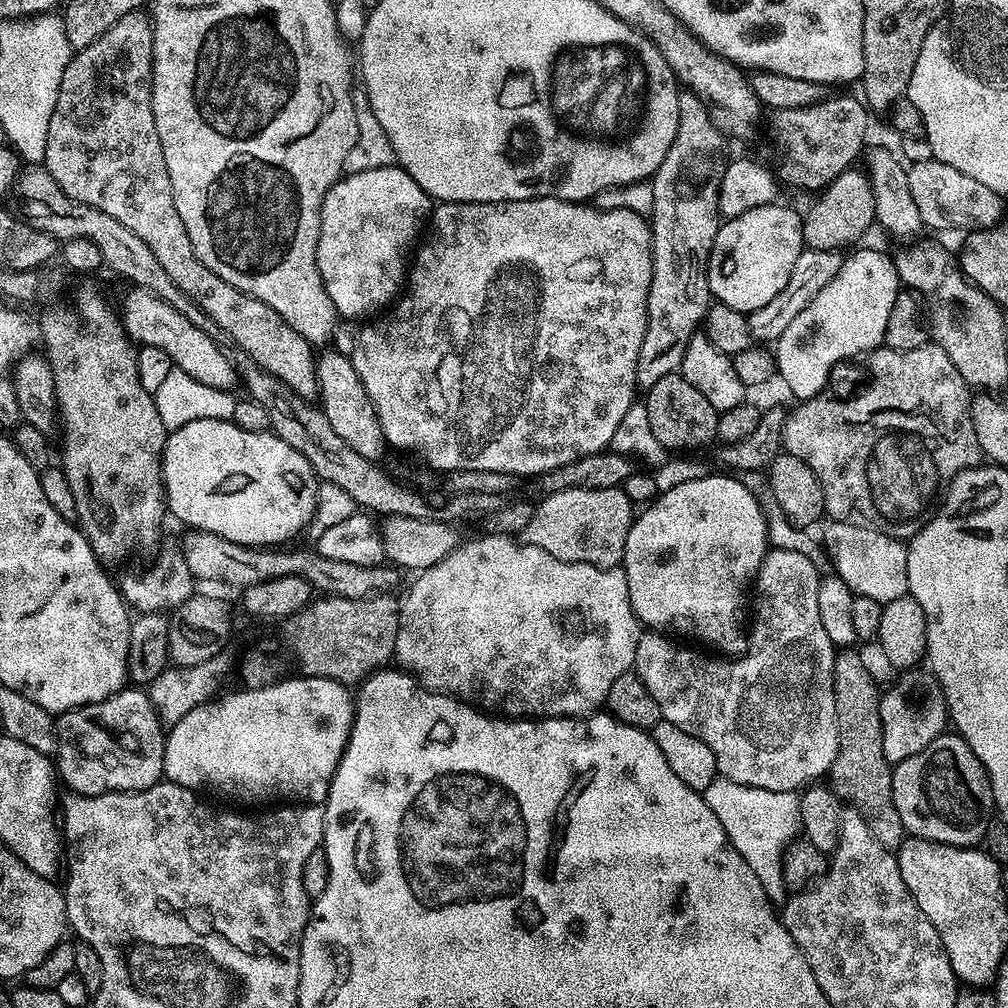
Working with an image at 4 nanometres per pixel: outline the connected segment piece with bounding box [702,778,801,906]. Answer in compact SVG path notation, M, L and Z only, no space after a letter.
M718 778L710 782L703 792L703 798L714 810L722 830L726 830L728 843L746 858L750 870L754 870L762 890L766 890L773 905L783 905L786 899L784 875L782 874L782 854L791 840L797 839L800 826L800 797L796 792L762 790L754 786L742 786L738 782Z

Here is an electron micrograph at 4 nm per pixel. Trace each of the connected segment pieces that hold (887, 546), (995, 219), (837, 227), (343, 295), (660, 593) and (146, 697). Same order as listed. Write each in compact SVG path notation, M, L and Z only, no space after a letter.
M832 520L829 525L828 540L826 539L828 556L834 565L835 575L840 576L842 582L846 582L852 593L873 599L881 605L888 604L894 598L908 595L906 578L908 549L905 541L896 540L873 528L863 528L837 520Z
M930 159L913 164L908 168L908 181L925 229L967 234L994 228L1005 219L1005 197L1001 193L990 190L990 186L982 186L982 182L962 174L962 170L954 170L954 166L946 166L946 162Z
M853 166L842 174L838 174L838 178L834 178L829 182L828 187L823 189L815 197L816 200L808 208L808 213L803 213L802 219L804 221L804 243L807 247L814 250L842 250L846 244L855 245L860 235L867 230L868 227L873 227L876 211L874 210L874 190L872 189L872 183L868 178L867 171L861 170L859 167Z
M399 166L341 175L322 202L320 237L316 247L318 270L322 274L326 294L330 294L330 302L334 302L337 317L356 322L359 316L368 316L379 308L387 309L397 299L406 280L410 257L433 207L432 197Z
M709 474L691 480L690 482L682 482L682 486L674 486L670 490L659 493L656 499L651 504L643 509L644 512L635 517L630 526L630 534L626 534L626 550L624 551L624 559L622 567L624 577L628 583L630 590L630 606L634 610L637 620L641 625L648 630L663 630L665 633L673 634L672 632L681 632L684 636L689 636L692 640L697 640L700 644L709 644L712 648L717 648L717 653L723 654L728 658L739 658L748 651L748 638L750 635L749 620L750 612L744 607L749 607L750 604L750 585L755 581L756 574L764 562L764 557L770 551L768 541L768 522L764 510L761 507L761 501L758 496L751 492L746 485L743 484L743 479L737 478L732 474L720 474L724 476L715 476Z
M128 686L115 692L102 702L84 704L81 708L71 708L69 712L55 717L58 735L58 749L54 754L54 764L61 781L69 784L72 792L83 796L97 796L107 792L141 792L161 783L164 776L164 742L166 725L147 691L136 686Z

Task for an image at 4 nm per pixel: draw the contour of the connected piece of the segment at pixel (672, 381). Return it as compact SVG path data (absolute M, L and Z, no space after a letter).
M679 371L666 374L666 378L658 378L654 386L646 389L645 396L648 397L643 397L642 403L649 411L650 427L664 450L700 448L717 439L720 413L714 406L710 406L710 402L706 402L706 394L702 394L702 390L694 390L694 386L690 386L690 382L686 382Z

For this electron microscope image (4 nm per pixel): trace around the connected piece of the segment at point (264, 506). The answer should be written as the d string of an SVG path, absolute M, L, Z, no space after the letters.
M202 418L198 422L186 422L186 426L174 428L169 431L168 441L164 443L164 458L162 461L162 475L164 477L164 498L166 508L169 513L172 512L181 520L188 524L189 529L197 532L208 532L210 535L221 536L223 540L229 540L235 544L246 544L249 546L284 546L291 536L296 536L305 527L309 527L312 520L312 514L316 509L316 489L318 487L318 477L310 462L294 450L282 438L278 438L276 433L269 430L267 432L251 432L242 430L233 424L231 420L215 420L214 418Z

